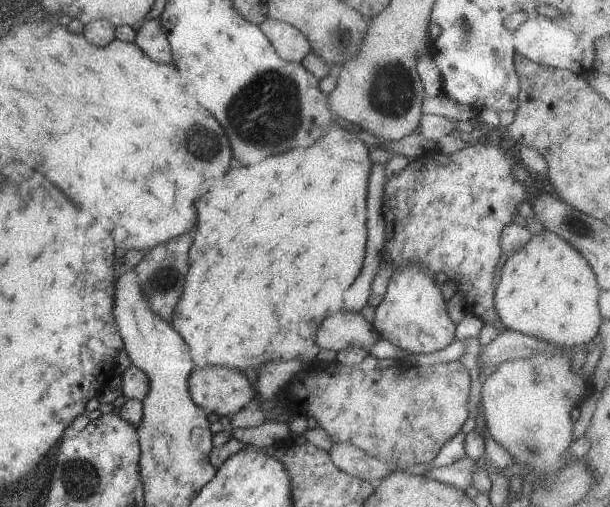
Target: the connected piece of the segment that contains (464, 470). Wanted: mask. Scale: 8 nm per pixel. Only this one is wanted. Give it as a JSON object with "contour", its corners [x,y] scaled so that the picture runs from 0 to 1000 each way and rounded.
{"contour":[[[764,899],[731,919],[708,921],[698,929],[697,941],[762,966],[774,957],[774,937],[777,937],[780,915],[779,907]]]}

